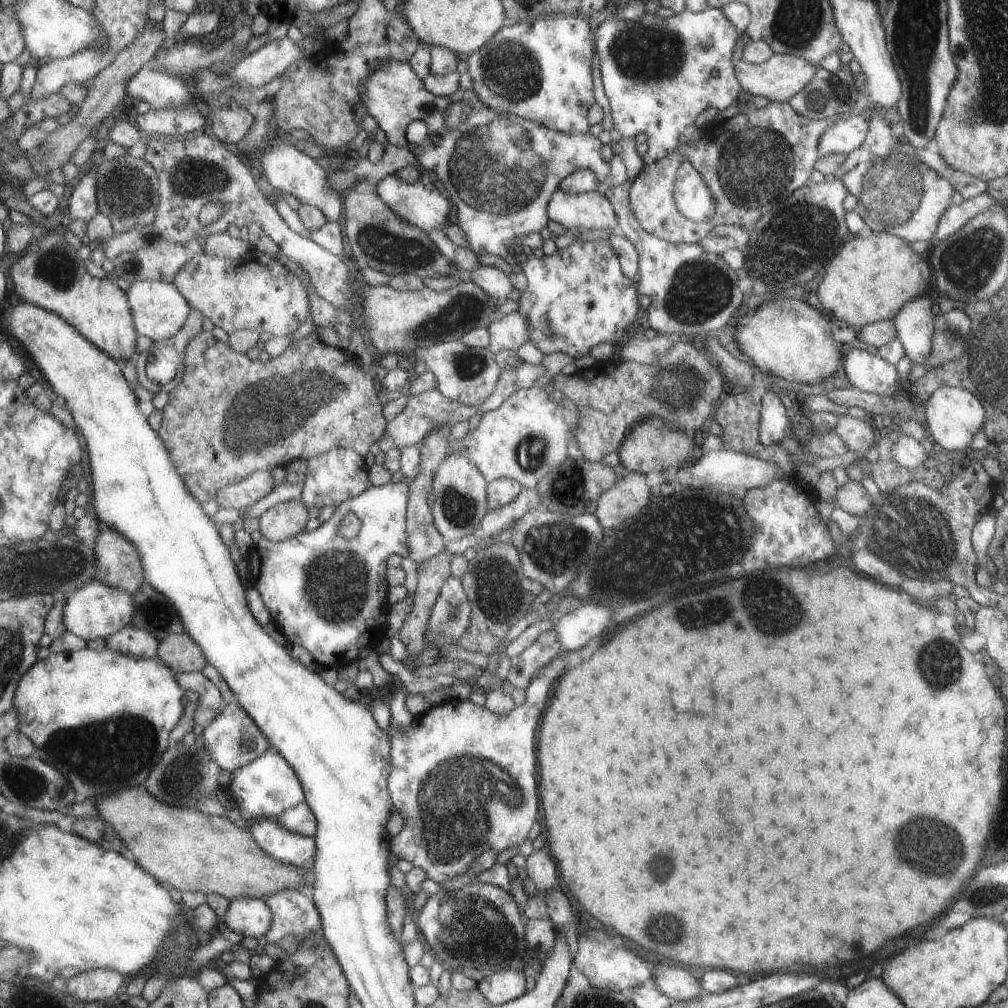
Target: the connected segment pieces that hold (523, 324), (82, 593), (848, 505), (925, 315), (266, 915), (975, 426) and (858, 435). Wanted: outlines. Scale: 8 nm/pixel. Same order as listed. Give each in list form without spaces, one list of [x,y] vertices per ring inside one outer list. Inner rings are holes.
[[[517,311],[495,318],[487,330],[489,338],[486,348],[492,353],[501,349],[516,351],[529,337],[529,323]]]
[[[97,580],[73,591],[67,599],[65,612],[63,612],[67,631],[88,641],[95,640],[95,638],[106,639],[121,632],[127,626],[133,625],[133,616],[135,616],[133,594],[115,586],[107,586]]]
[[[849,479],[842,486],[837,486],[831,507],[861,517],[871,508],[872,499],[859,481]]]
[[[923,292],[921,296],[903,304],[892,318],[895,337],[911,364],[923,364],[930,352],[933,330],[931,301],[934,293]]]
[[[235,898],[225,914],[225,927],[253,938],[266,936],[273,924],[273,912],[258,898]]]
[[[937,387],[925,402],[926,430],[930,440],[935,440],[945,450],[966,450],[968,442],[984,425],[985,412],[978,398],[959,387]]]
[[[838,415],[832,431],[845,444],[847,451],[857,454],[857,463],[860,463],[863,461],[862,457],[875,444],[875,429],[871,420],[861,421],[850,415]]]

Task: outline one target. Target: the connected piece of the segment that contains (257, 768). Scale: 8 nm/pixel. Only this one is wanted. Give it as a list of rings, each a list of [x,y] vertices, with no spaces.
[[[267,750],[262,757],[257,758],[239,768],[233,770],[233,779],[227,787],[235,796],[240,816],[245,822],[257,822],[263,819],[276,819],[283,810],[289,810],[297,806],[299,802],[306,800],[299,775],[291,768],[291,763],[277,750]]]

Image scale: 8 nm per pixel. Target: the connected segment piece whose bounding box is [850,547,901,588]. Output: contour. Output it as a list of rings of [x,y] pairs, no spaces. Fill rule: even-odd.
[[[865,547],[850,550],[850,558],[853,560],[853,566],[855,566],[857,572],[863,572],[863,574],[871,576],[873,580],[889,586],[889,588],[895,588],[901,580],[899,572],[893,566],[889,566],[883,560],[877,558],[875,554],[871,554]]]

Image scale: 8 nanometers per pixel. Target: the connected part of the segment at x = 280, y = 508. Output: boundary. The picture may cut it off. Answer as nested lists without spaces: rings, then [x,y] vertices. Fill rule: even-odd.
[[[297,499],[273,505],[258,520],[262,536],[275,542],[281,542],[302,533],[310,521],[307,506]]]

